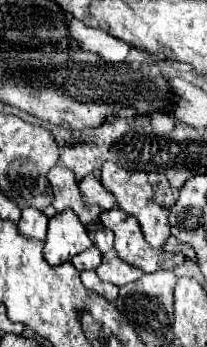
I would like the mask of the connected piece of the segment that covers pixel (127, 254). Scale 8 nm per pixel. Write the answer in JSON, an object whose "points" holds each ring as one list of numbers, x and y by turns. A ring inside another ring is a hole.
{"points":[[110,209,100,215,102,225,114,231,114,249,118,257,134,267,140,267,144,273,154,273,160,269,174,269,184,263,182,253,166,253,154,249,146,243,140,223,136,217,124,213,122,209]]}

